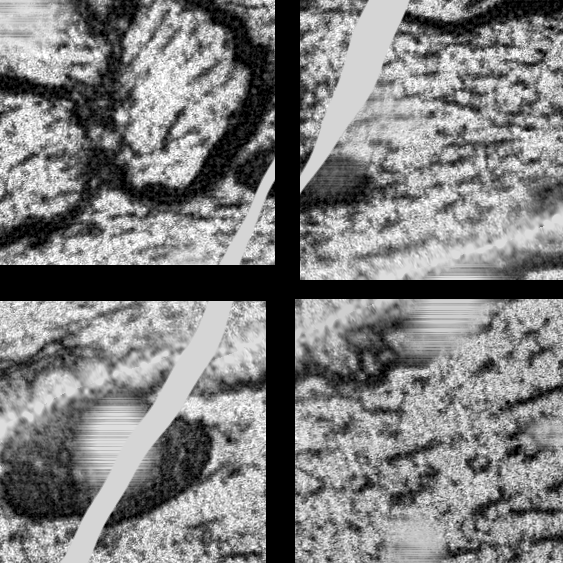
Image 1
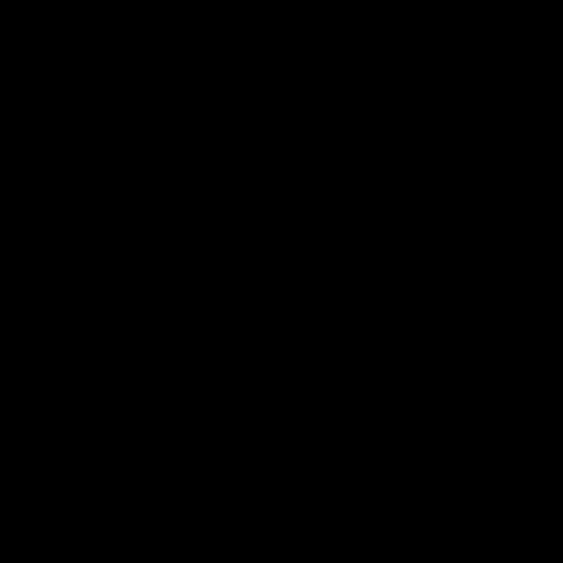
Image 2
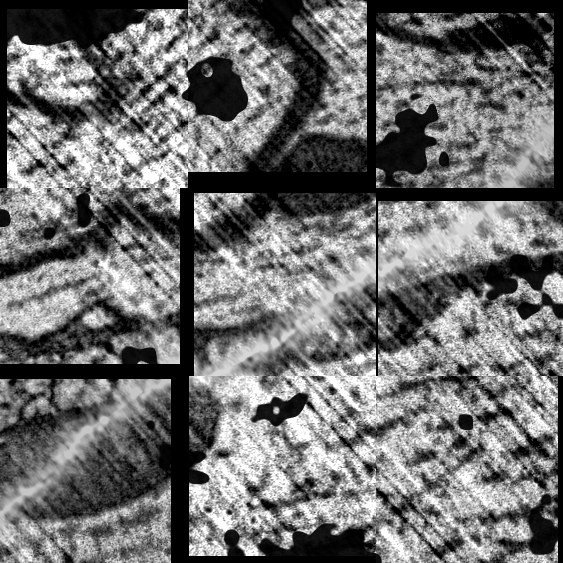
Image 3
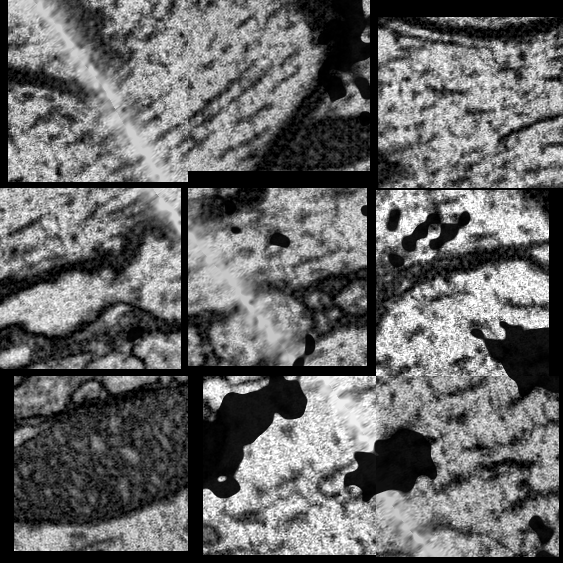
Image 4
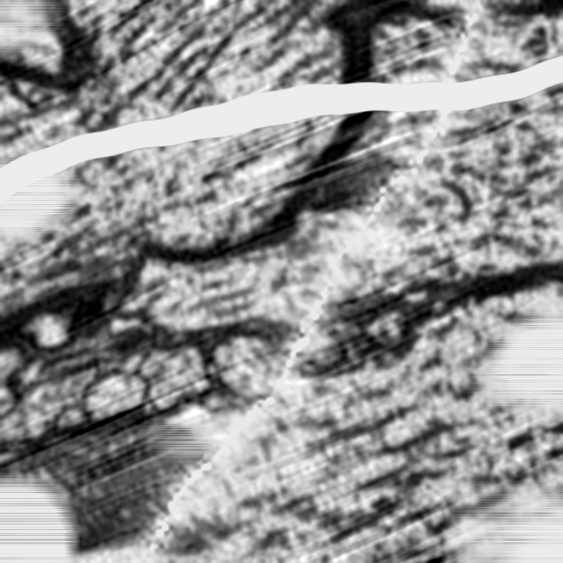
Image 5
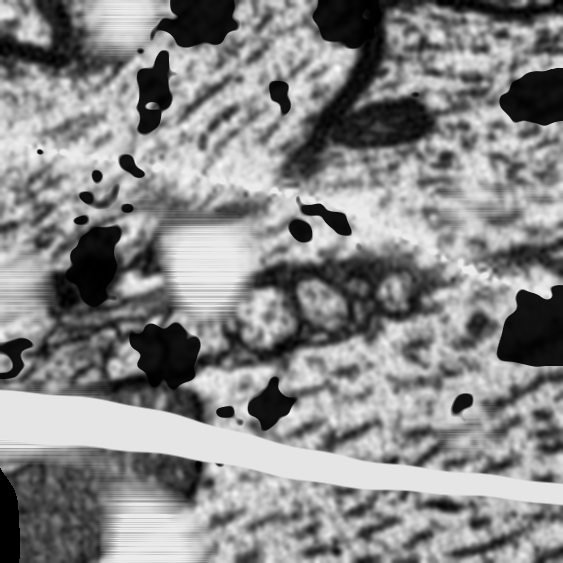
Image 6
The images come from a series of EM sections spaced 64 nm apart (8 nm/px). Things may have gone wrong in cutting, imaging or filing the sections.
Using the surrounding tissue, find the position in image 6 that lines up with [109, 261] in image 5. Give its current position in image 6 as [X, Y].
[125, 223]

